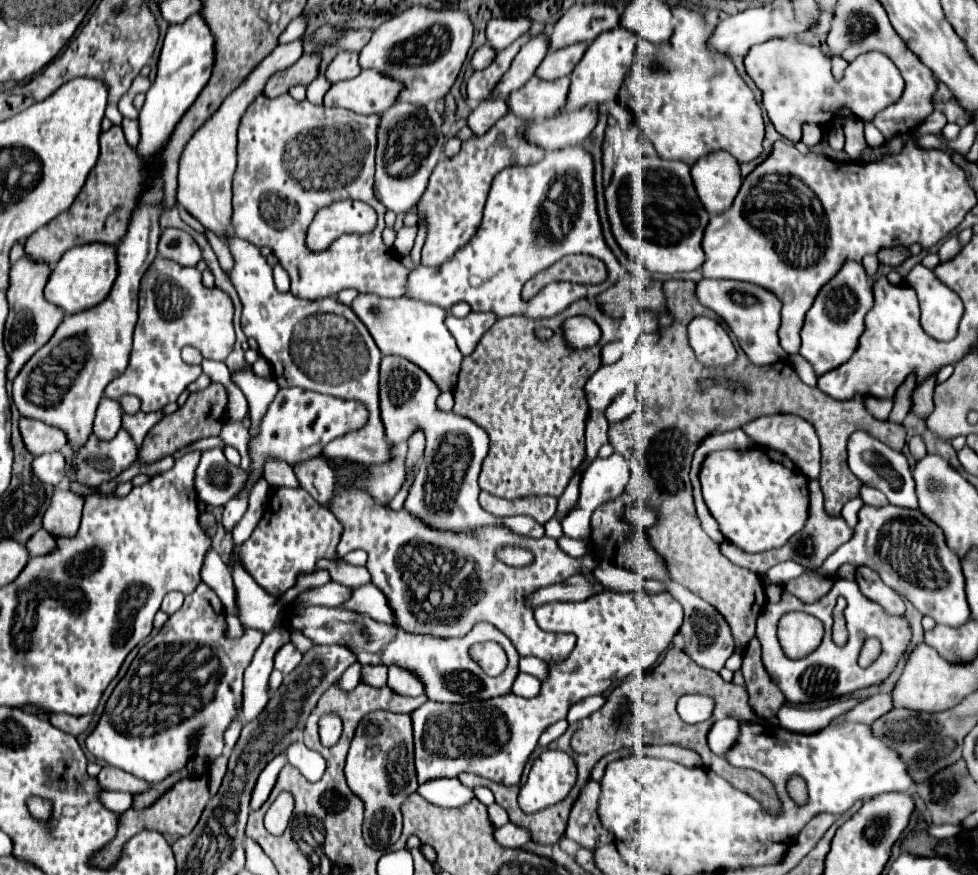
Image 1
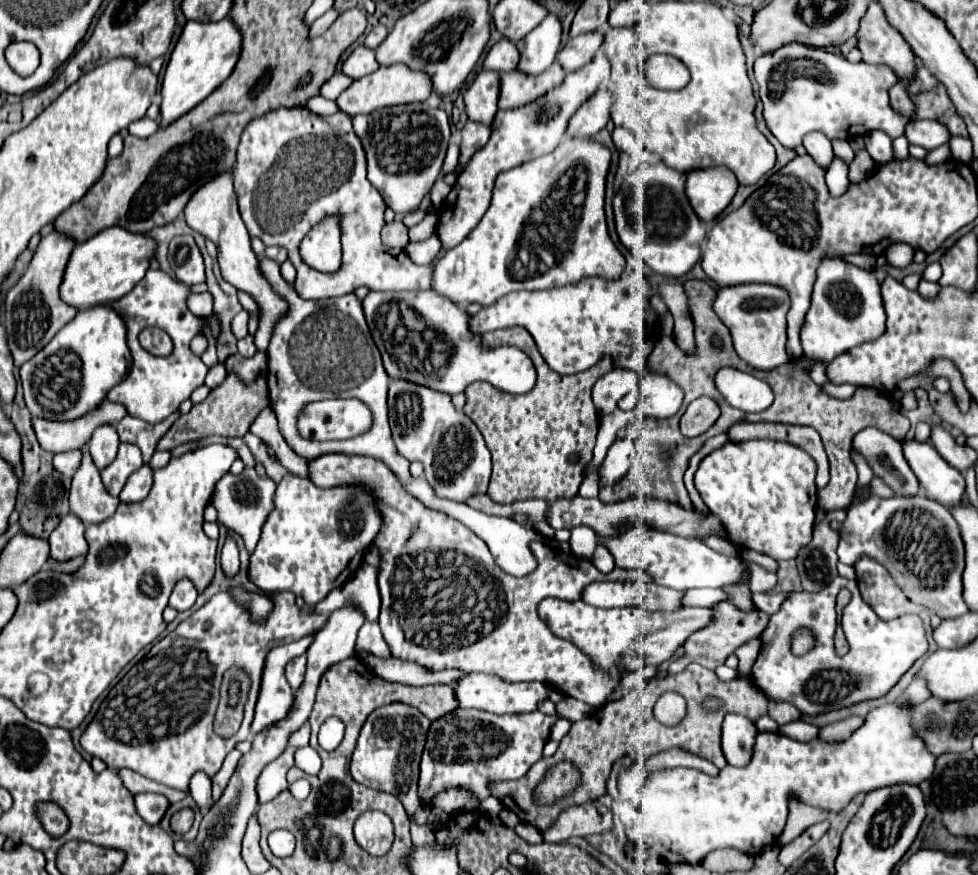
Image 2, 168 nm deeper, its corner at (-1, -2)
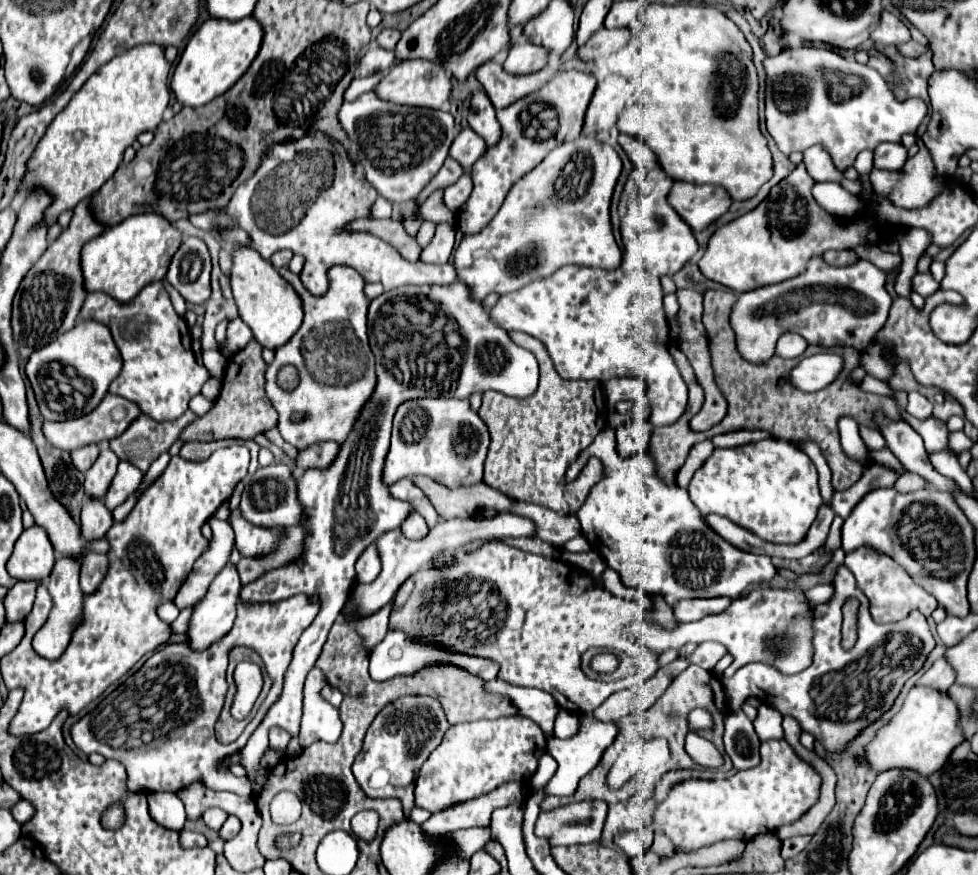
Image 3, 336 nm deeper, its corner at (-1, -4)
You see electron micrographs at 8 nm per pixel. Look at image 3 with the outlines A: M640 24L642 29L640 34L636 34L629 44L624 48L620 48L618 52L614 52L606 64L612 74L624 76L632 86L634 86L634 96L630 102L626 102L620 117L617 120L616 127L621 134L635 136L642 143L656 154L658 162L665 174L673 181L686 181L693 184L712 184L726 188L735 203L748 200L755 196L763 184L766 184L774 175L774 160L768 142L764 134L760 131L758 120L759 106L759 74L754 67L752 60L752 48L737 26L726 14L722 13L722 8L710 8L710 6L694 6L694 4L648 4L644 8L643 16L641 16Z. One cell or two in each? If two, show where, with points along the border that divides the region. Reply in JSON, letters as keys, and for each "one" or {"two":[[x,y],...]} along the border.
{"A":"one"}

